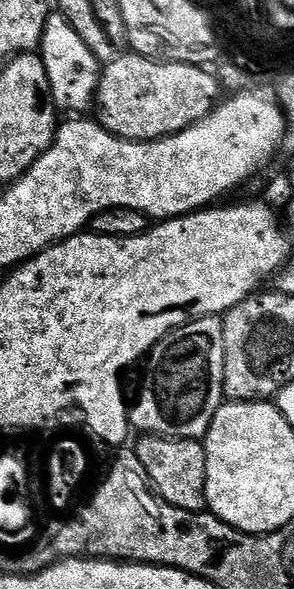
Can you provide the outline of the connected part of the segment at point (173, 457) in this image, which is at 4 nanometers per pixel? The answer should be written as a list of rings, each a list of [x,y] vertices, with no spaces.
[[[144,434],[134,445],[138,462],[148,475],[148,483],[156,489],[170,506],[178,506],[182,510],[202,512],[208,508],[206,498],[206,450],[199,440],[177,440],[175,436],[154,436]]]

